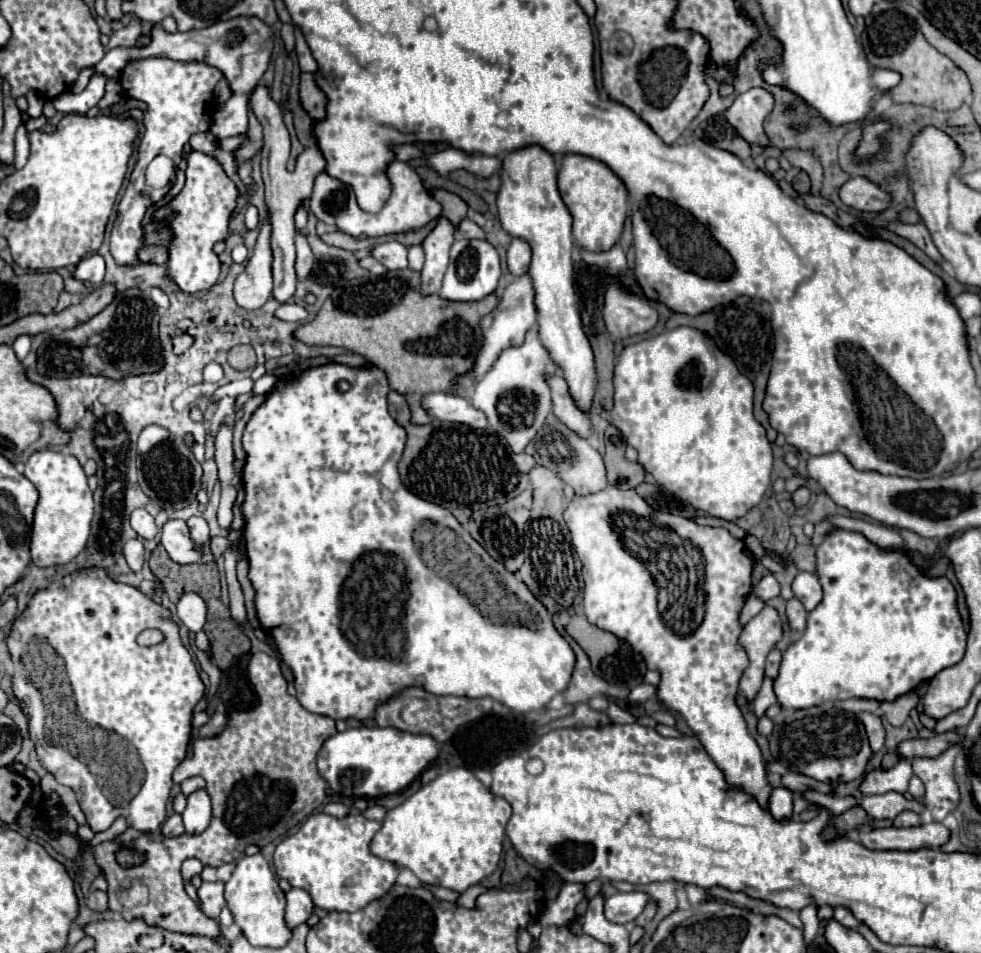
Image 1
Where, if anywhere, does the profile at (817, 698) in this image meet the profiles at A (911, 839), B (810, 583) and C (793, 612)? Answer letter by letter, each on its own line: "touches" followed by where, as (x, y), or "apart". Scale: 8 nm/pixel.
A: apart
B: touches (822, 592)
C: touches (805, 625)

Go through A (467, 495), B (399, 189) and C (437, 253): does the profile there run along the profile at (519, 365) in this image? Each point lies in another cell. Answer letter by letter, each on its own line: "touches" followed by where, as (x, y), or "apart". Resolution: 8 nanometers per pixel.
A: touches (506, 440)
B: apart
C: apart

